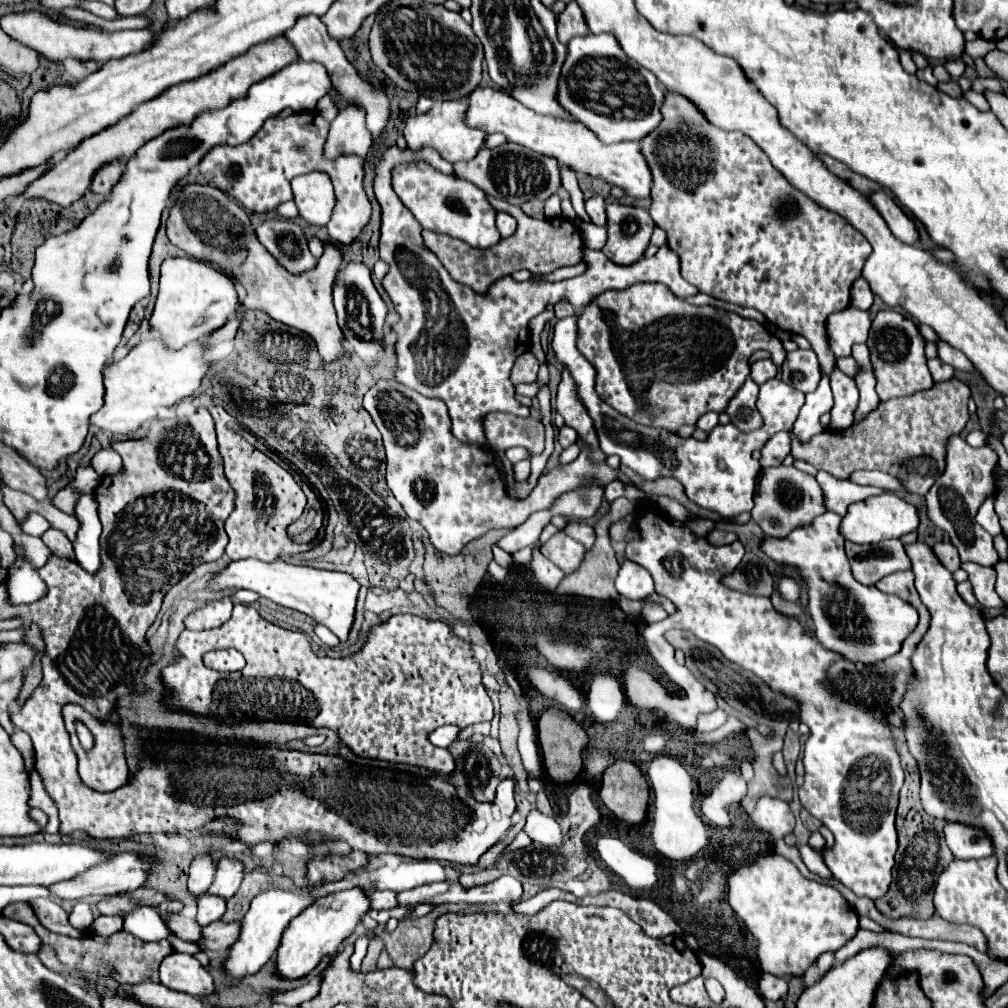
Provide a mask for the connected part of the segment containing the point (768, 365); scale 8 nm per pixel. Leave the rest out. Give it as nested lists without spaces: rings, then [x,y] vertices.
[[[767,358],[767,360],[757,360],[753,366],[751,366],[751,378],[757,382],[757,384],[763,384],[771,378],[777,376],[777,366]]]

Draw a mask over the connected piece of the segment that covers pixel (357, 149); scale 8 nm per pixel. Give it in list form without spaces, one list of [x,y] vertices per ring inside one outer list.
[[[345,106],[329,126],[329,136],[323,148],[323,156],[337,158],[341,154],[367,156],[373,140],[367,134],[363,110],[355,106]]]

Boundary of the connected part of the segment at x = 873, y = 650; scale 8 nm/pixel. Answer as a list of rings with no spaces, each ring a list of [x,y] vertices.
[[[825,512],[811,524],[795,528],[785,538],[765,536],[759,548],[777,564],[793,566],[807,584],[807,612],[813,620],[813,632],[819,644],[831,652],[839,652],[845,660],[875,664],[901,650],[903,640],[917,624],[917,612],[899,596],[883,594],[875,586],[859,584],[853,578],[845,556],[845,540],[839,536],[839,520],[841,516]]]

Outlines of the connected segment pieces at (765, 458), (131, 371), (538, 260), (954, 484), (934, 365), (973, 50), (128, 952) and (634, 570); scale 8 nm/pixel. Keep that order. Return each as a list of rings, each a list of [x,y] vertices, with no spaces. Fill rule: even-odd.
[[[779,432],[775,434],[773,438],[769,438],[765,442],[765,446],[761,448],[761,466],[767,468],[767,466],[779,466],[783,464],[783,458],[791,452],[791,440],[789,440],[789,434],[787,432]]]
[[[149,338],[137,344],[123,360],[105,366],[103,370],[105,404],[99,412],[95,412],[89,418],[89,424],[107,430],[115,436],[121,436],[135,432],[147,420],[151,422],[161,406],[169,408],[181,398],[191,396],[199,388],[201,378],[205,376],[209,366],[203,360],[203,352],[205,348],[199,340],[177,352],[169,352],[167,348],[163,348],[163,344],[157,338]]]
[[[488,196],[488,199],[497,211],[507,212],[515,216],[517,230],[509,238],[501,238],[499,244],[489,248],[473,248],[463,240],[455,240],[451,236],[443,236],[437,232],[423,230],[425,246],[441,260],[441,264],[447,268],[453,280],[459,280],[461,284],[467,284],[475,288],[475,292],[487,292],[491,286],[491,280],[497,280],[499,276],[507,276],[515,270],[531,270],[533,274],[551,274],[561,266],[571,266],[583,260],[583,240],[575,226],[561,224],[561,218],[531,218],[527,216],[519,206],[510,204],[506,200],[496,199]]]
[[[953,436],[953,440],[947,442],[947,450],[947,468],[943,476],[933,484],[933,488],[925,494],[927,514],[933,520],[933,524],[937,524],[951,536],[951,544],[959,550],[961,562],[995,566],[999,562],[999,556],[993,548],[993,538],[977,524],[975,514],[985,502],[985,498],[995,492],[993,468],[999,460],[997,452],[989,446],[985,446],[985,450],[975,450],[959,436]]]
[[[939,358],[929,360],[929,370],[931,370],[931,376],[935,382],[943,382],[943,380],[949,380],[953,376],[953,366],[941,362]]]
[[[975,38],[971,42],[965,44],[965,52],[975,60],[975,58],[983,58],[989,50],[995,48],[993,40],[983,40],[983,38]]]
[[[25,902],[9,904],[7,908],[3,908],[3,916],[31,926],[39,934],[43,944],[49,944],[57,952],[57,958],[61,960],[63,966],[73,968],[73,970],[91,972],[91,974],[97,974],[97,976],[103,976],[103,978],[109,978],[107,966],[111,966],[111,968],[115,968],[115,974],[111,978],[117,980],[119,984],[139,984],[143,980],[159,982],[159,964],[161,964],[163,958],[167,958],[173,952],[173,948],[171,948],[171,944],[167,940],[145,942],[145,940],[139,940],[131,932],[125,932],[125,930],[121,930],[121,932],[117,932],[117,934],[113,934],[109,938],[95,936],[95,934],[87,934],[85,938],[69,938],[69,936],[47,932],[47,928],[43,928],[39,924],[39,920],[35,918],[33,910]]]
[[[625,560],[621,564],[619,576],[615,580],[615,588],[623,598],[641,600],[641,598],[653,594],[653,578],[643,566],[639,566],[631,560]]]

